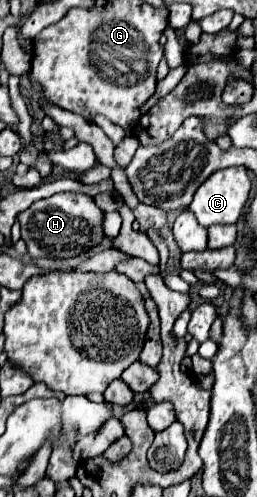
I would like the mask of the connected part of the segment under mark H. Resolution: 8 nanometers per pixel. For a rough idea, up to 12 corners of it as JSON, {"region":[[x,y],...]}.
{"region":[[59,192],[19,214],[31,258],[67,260],[105,238],[91,196]]}

